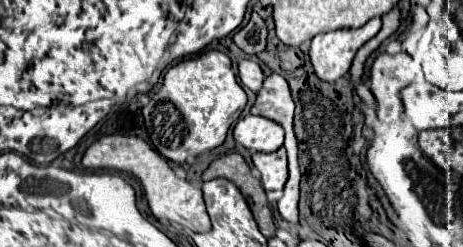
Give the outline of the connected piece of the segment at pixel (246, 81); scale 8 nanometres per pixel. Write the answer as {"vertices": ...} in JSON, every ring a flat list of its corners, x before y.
{"vertices":[[240,59,238,61,238,77,240,77,242,85,254,93,260,91,260,85,264,81,264,73,262,73,260,65,252,59]]}

